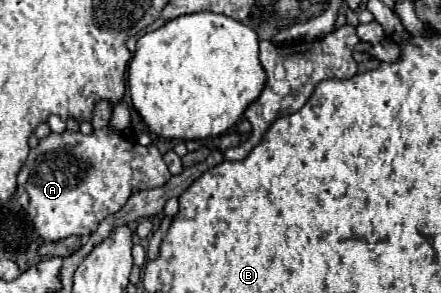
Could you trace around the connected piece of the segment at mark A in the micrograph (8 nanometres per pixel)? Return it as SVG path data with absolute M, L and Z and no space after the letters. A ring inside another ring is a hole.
M99 100L93 108L91 134L51 132L39 140L37 148L29 150L17 174L17 194L43 240L57 242L69 236L91 236L103 218L121 210L133 190L163 186L171 178L161 152L155 146L139 146L125 140L119 130L109 126L111 114L113 104Z

